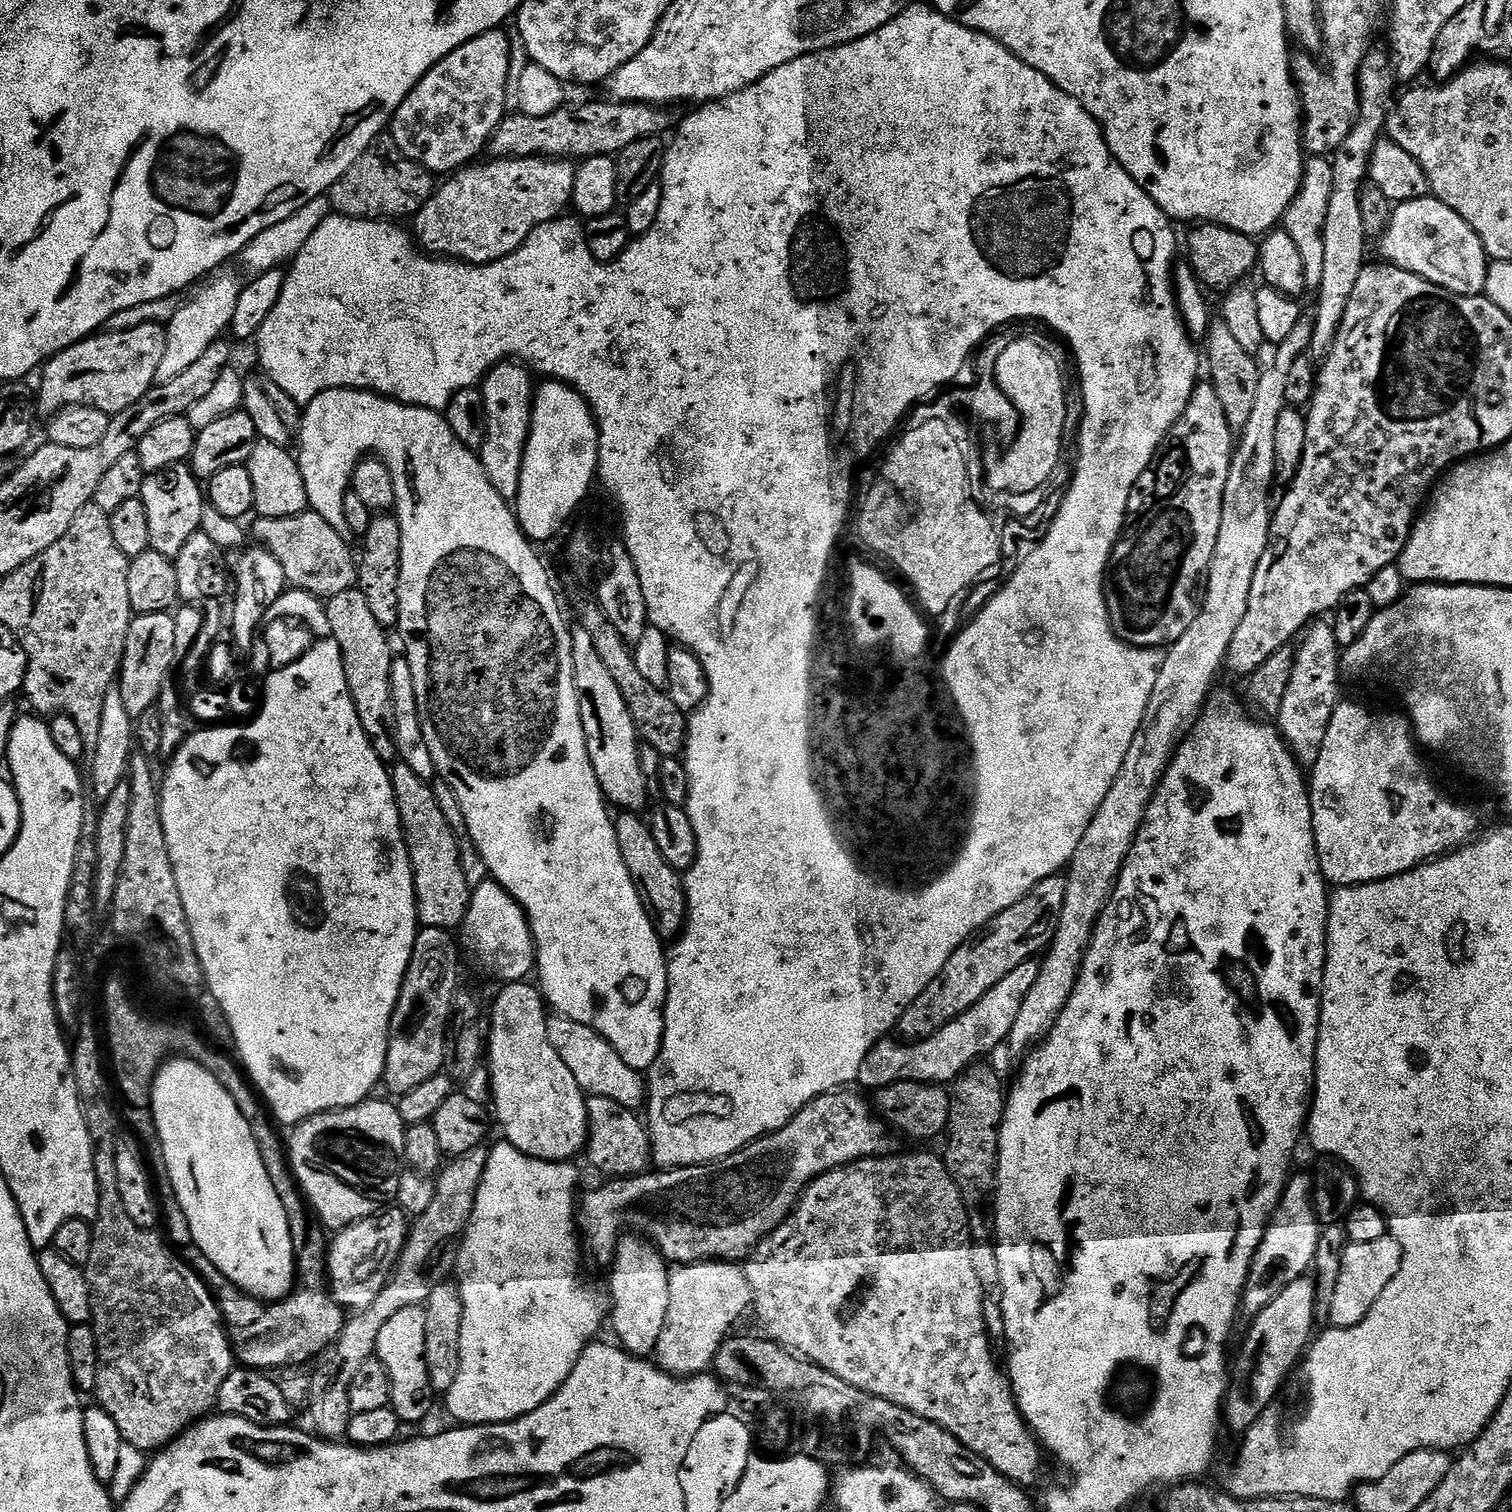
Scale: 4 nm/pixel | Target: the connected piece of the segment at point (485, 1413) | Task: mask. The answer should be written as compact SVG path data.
M499 1142L500 1144L491 1145L488 1153L488 1161L486 1162L486 1170L482 1174L482 1182L478 1186L478 1198L474 1198L474 1214L470 1214L470 1222L466 1226L466 1234L464 1241L460 1243L460 1257L456 1259L455 1275L458 1277L460 1293L462 1294L462 1306L464 1307L464 1317L462 1318L462 1366L458 1370L458 1378L454 1378L454 1386L446 1394L448 1400L448 1412L453 1416L455 1423L460 1426L469 1424L504 1424L508 1420L516 1420L519 1416L530 1414L534 1410L538 1410L538 1406L542 1406L549 1400L552 1395L566 1382L566 1378L570 1378L570 1370L572 1364L578 1362L578 1358L582 1354L582 1350L586 1345L593 1343L597 1339L596 1336L600 1332L600 1327L606 1324L606 1300L599 1296L586 1281L580 1277L580 1256L582 1257L582 1244L578 1239L578 1192L576 1196L576 1164L572 1162L557 1162L554 1160L532 1160L526 1154L522 1154L516 1147L507 1142Z

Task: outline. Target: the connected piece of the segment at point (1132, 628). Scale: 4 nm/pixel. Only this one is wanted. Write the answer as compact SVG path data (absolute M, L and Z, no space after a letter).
M1211 382L1197 383L1196 388L1190 394L1190 402L1186 402L1186 410L1174 422L1174 426L1168 432L1168 436L1160 444L1160 449L1154 454L1152 466L1138 478L1136 487L1133 488L1128 499L1128 518L1126 527L1120 534L1120 541L1114 546L1112 557L1108 559L1108 570L1104 582L1104 601L1108 607L1108 620L1116 632L1119 640L1125 640L1136 648L1163 649L1170 646L1190 627L1194 618L1200 613L1200 605L1204 598L1204 592L1208 589L1208 571L1210 562L1214 558L1214 546L1218 546L1218 530L1222 526L1222 498L1226 494L1226 478L1230 474L1232 465L1232 453L1234 451L1234 433L1230 422L1226 422L1226 413L1222 411L1222 405L1218 394Z

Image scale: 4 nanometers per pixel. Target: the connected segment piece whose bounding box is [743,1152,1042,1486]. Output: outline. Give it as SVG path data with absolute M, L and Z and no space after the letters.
M912 1152L909 1156L900 1156L901 1154L889 1154L887 1156L878 1156L871 1160L858 1160L854 1164L847 1164L845 1168L835 1168L826 1174L822 1174L818 1179L813 1180L808 1185L808 1189L800 1196L800 1200L796 1203L795 1208L792 1209L785 1220L780 1223L764 1241L759 1244L752 1251L752 1255L748 1257L746 1263L743 1265L744 1273L746 1274L746 1282L750 1282L750 1290L752 1291L752 1304L754 1305L754 1312L756 1308L756 1316L760 1319L760 1324L764 1327L763 1335L767 1339L775 1340L776 1343L782 1345L783 1348L788 1349L789 1352L796 1353L801 1358L807 1358L812 1363L817 1364L822 1370L826 1370L828 1375L840 1380L844 1384L849 1384L849 1389L857 1392L865 1392L871 1396L878 1398L886 1398L889 1406L902 1406L906 1410L910 1410L914 1414L918 1414L922 1418L926 1418L930 1422L934 1422L938 1426L942 1426L950 1434L954 1434L954 1438L958 1438L958 1442L968 1451L978 1454L990 1466L994 1466L994 1470L998 1470L1007 1480L1013 1480L1016 1484L1021 1486L1029 1486L1040 1476L1040 1456L1042 1457L1042 1445L1037 1440L1036 1435L1033 1434L1028 1423L1024 1421L1024 1415L1018 1410L1016 1399L1012 1393L1012 1384L1008 1381L1005 1369L996 1365L996 1360L992 1357L994 1345L988 1339L988 1331L986 1330L986 1322L982 1318L982 1285L978 1283L978 1278L974 1275L974 1265L970 1259L970 1246L972 1239L968 1236L968 1212L964 1208L964 1203L960 1197L960 1191L955 1182L952 1181L952 1176L948 1172L948 1167L944 1165L943 1159L931 1156L928 1152Z

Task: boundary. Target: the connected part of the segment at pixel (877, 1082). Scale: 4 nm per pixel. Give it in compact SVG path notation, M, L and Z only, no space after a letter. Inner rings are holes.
M1039 959L1022 962L1022 966L1006 974L998 986L986 990L986 994L982 994L982 998L970 1006L970 1010L958 1014L954 1022L942 1026L942 1030L930 1038L911 1042L900 1038L877 1039L869 1047L866 1058L862 1058L862 1066L858 1070L859 1087L875 1090L894 1082L951 1085L970 1065L983 1061L987 1052L994 1051L999 1044L1001 1047L1007 1041L1010 1030L1014 1030L1014 1022L1018 1022L1018 1010L1022 1010L1022 1001L1026 994L1030 994L1030 989L1038 978L1039 969Z

